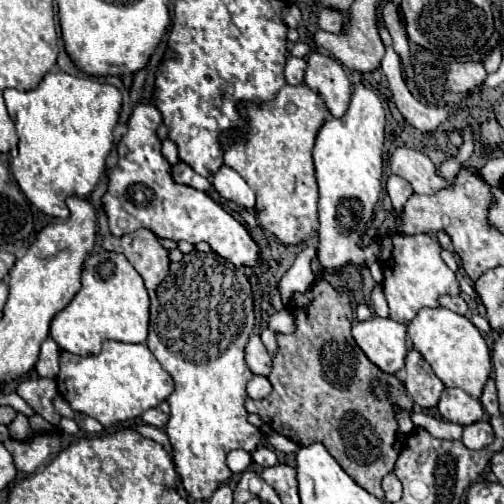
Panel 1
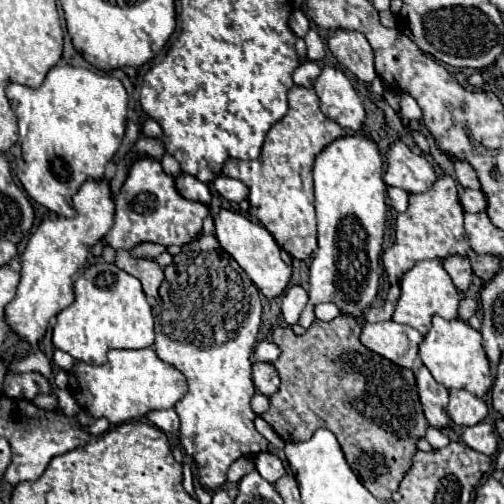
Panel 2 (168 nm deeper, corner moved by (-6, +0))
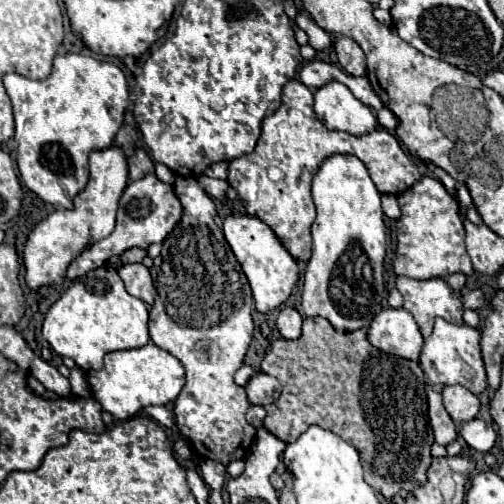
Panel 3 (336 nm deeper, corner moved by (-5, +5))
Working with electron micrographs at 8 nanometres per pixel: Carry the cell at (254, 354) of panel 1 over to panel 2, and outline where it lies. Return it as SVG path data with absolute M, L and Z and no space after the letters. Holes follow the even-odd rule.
M254 363L252 365L252 379L254 379L256 389L264 395L272 395L280 385L278 371L274 371L272 363Z

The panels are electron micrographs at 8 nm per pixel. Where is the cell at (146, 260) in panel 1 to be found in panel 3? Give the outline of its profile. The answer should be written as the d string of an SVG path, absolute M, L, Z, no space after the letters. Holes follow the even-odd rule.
M125 264L123 268L119 268L119 276L125 282L125 290L131 296L141 298L149 306L153 304L155 288L149 270L143 264Z

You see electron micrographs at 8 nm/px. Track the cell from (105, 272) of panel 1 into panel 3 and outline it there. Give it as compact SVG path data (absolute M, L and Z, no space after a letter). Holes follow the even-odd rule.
M101 266L77 278L49 308L43 322L43 338L59 356L73 358L81 370L101 370L105 354L141 348L149 342L147 318L147 306L127 294L117 270Z

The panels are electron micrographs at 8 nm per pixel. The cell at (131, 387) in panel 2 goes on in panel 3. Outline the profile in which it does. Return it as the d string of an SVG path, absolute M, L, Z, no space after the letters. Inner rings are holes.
M149 342L147 346L133 350L109 352L105 356L103 370L89 372L87 380L95 400L103 406L103 410L115 420L127 420L149 404L173 404L185 384L185 370L175 356Z

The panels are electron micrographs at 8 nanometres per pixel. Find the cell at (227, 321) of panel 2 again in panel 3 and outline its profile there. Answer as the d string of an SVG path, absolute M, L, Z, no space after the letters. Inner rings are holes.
M177 176L173 190L183 206L183 216L177 228L171 230L169 236L163 240L163 250L161 250L163 278L161 282L157 282L159 300L165 308L167 318L149 320L149 336L159 348L171 352L185 368L185 386L173 404L177 428L187 438L187 442L195 448L197 454L213 460L221 460L227 466L233 460L245 458L257 432L245 420L245 412L251 406L247 400L247 394L233 380L235 372L243 366L243 356L253 338L253 318L251 318L253 294L245 274L243 272L239 274L239 264L223 236L223 230L215 222L217 212L215 212L213 200L199 188L195 178Z

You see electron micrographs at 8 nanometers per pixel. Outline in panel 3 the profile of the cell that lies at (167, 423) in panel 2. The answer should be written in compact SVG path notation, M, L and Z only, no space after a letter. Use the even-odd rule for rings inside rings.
M145 406L143 412L153 418L155 422L159 422L161 426L165 428L171 428L173 426L173 412L169 406Z

